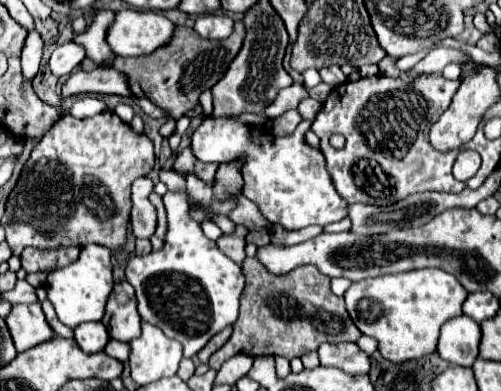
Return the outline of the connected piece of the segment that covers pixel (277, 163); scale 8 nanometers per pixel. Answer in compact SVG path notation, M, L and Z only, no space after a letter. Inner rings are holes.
M204 117L200 127L192 133L190 149L202 163L230 163L244 161L244 197L254 201L260 213L286 231L302 229L308 225L328 225L346 217L348 203L336 193L330 173L326 171L324 155L310 147L304 133L310 129L308 121L302 121L292 135L274 137L268 131L260 135L252 133L252 127L236 117Z

